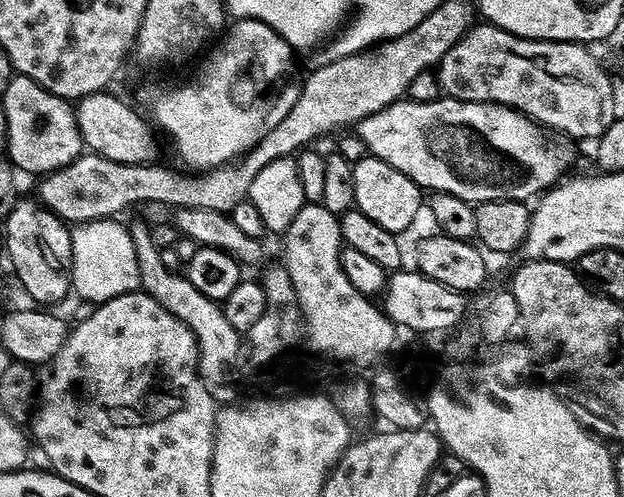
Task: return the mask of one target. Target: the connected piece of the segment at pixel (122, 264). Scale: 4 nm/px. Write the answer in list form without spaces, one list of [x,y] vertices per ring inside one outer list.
[[[117,219],[96,220],[77,225],[73,229],[73,278],[71,285],[75,295],[84,300],[92,302],[97,306],[108,301],[122,297],[126,293],[139,291],[142,287],[140,278],[140,266],[136,257],[135,243],[127,225],[120,224]]]

